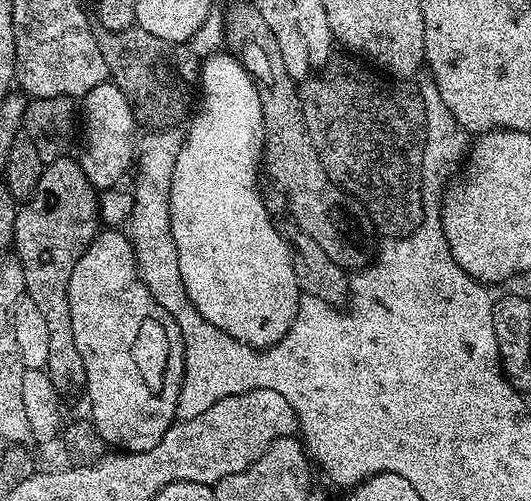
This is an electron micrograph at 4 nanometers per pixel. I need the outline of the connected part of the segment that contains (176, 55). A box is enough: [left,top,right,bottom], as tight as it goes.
[96,26,200,131]

